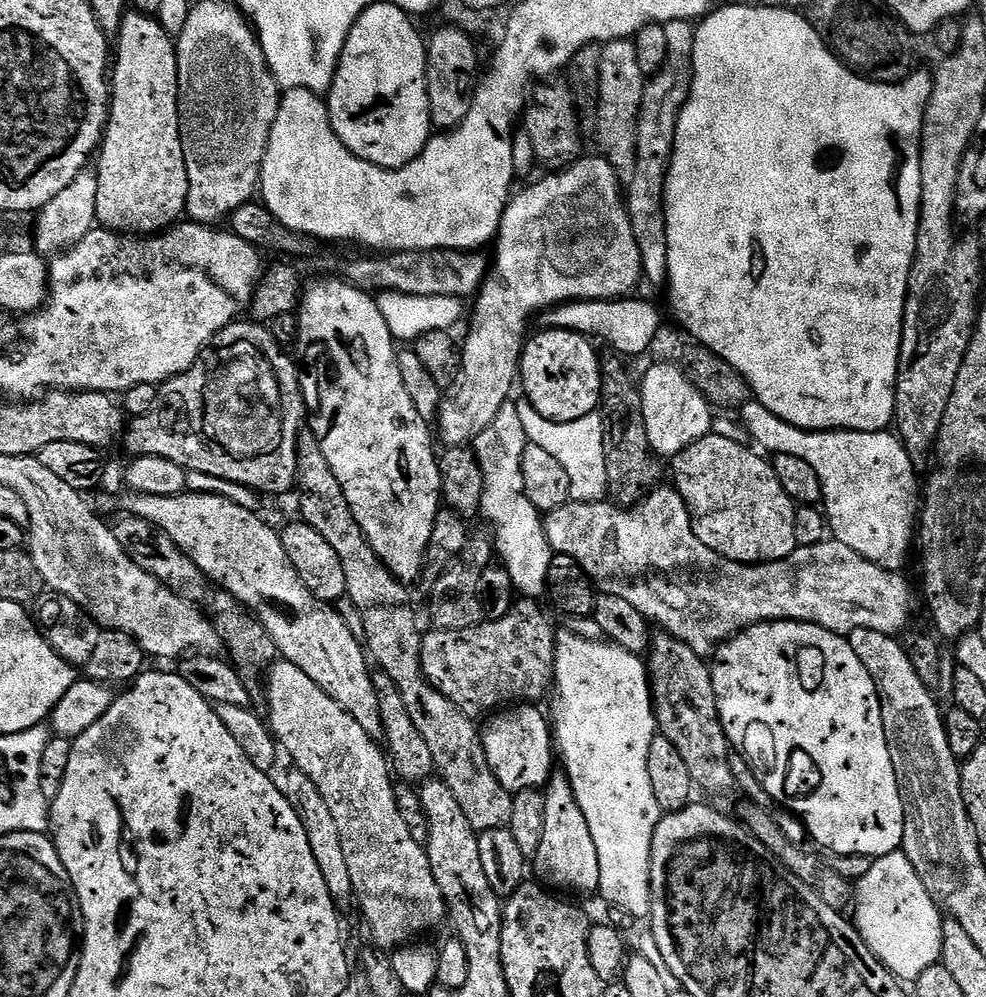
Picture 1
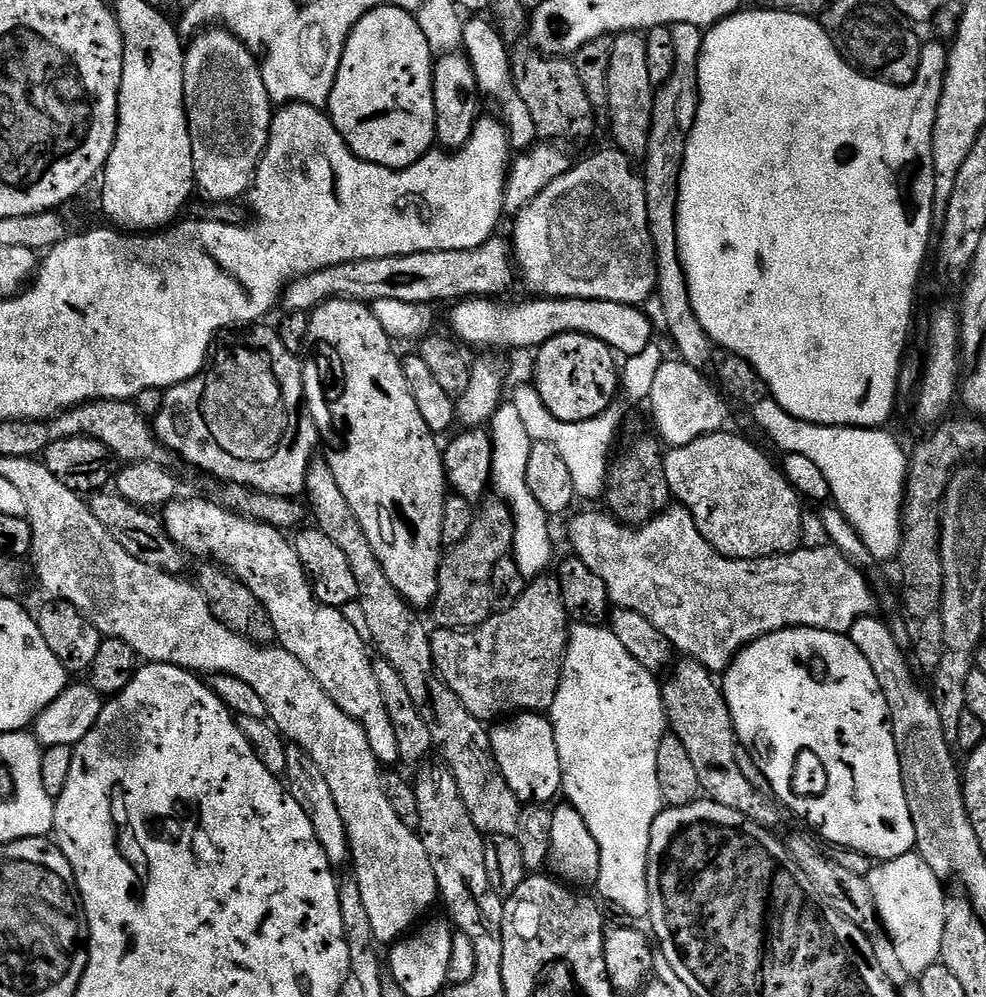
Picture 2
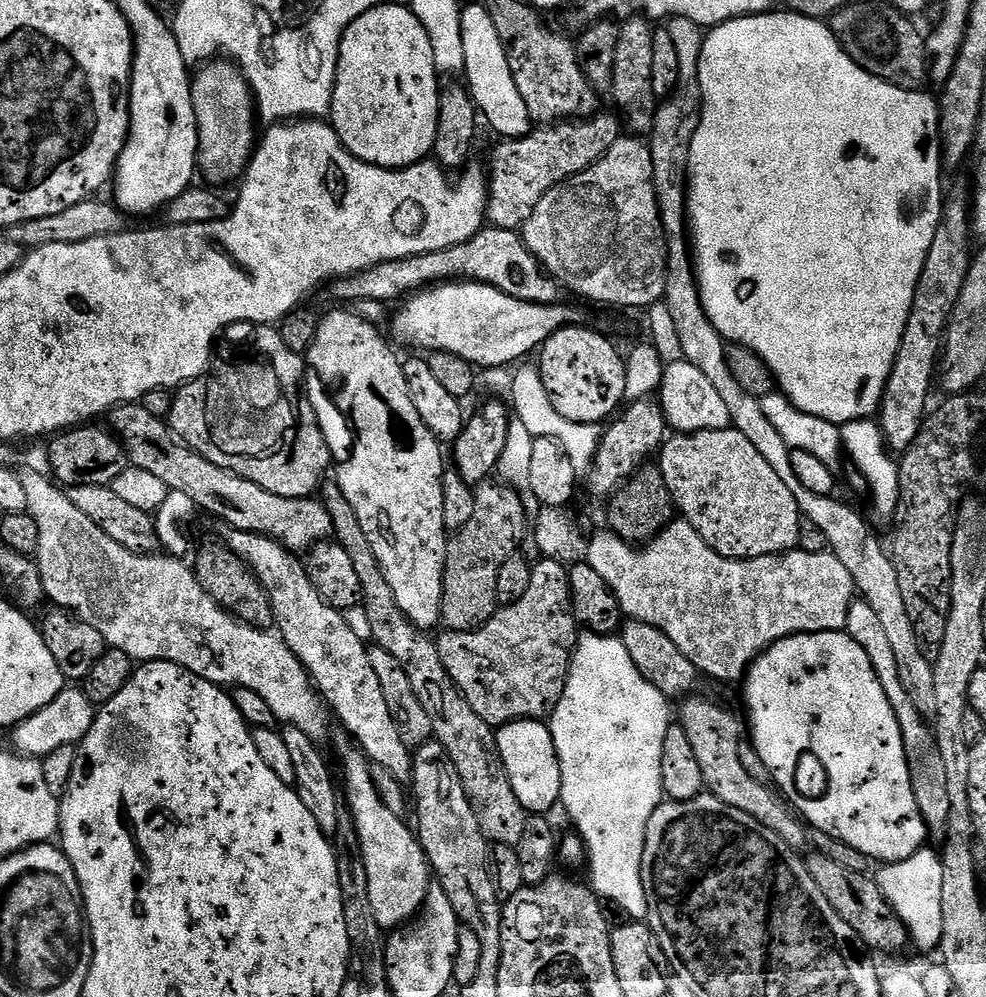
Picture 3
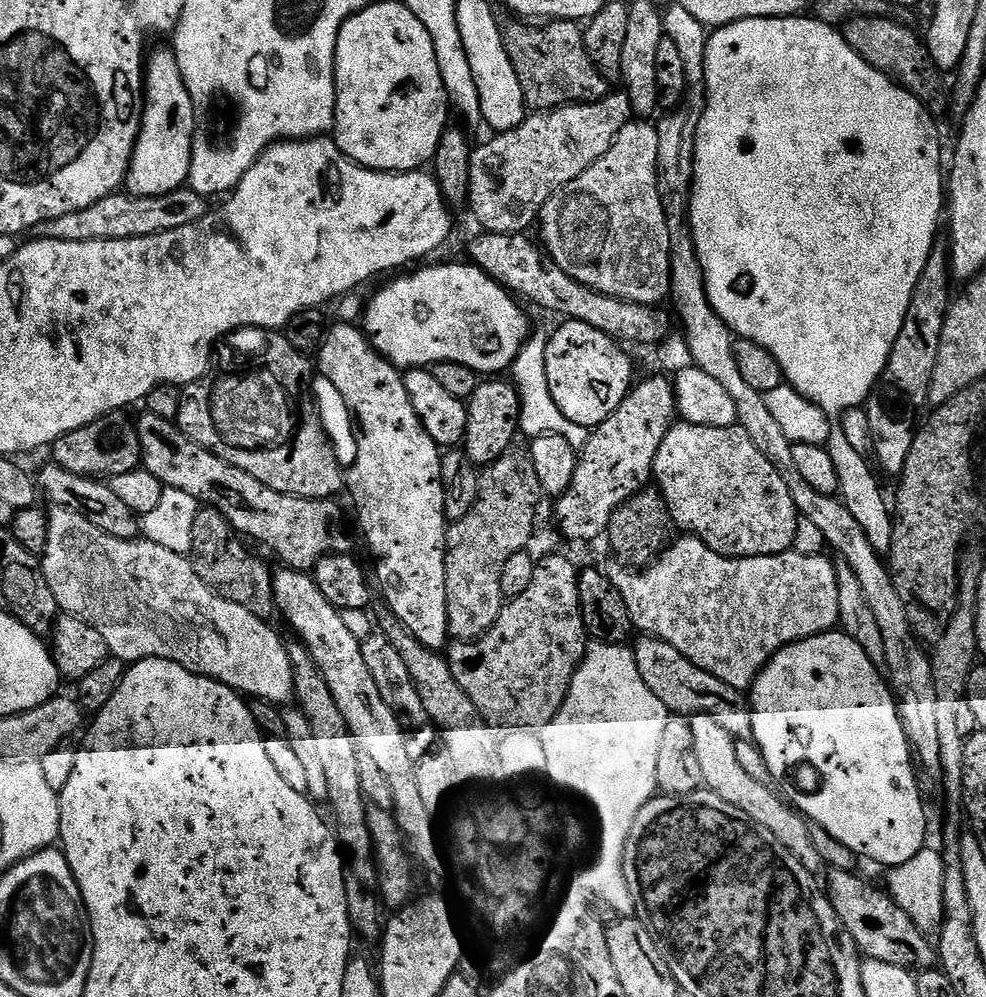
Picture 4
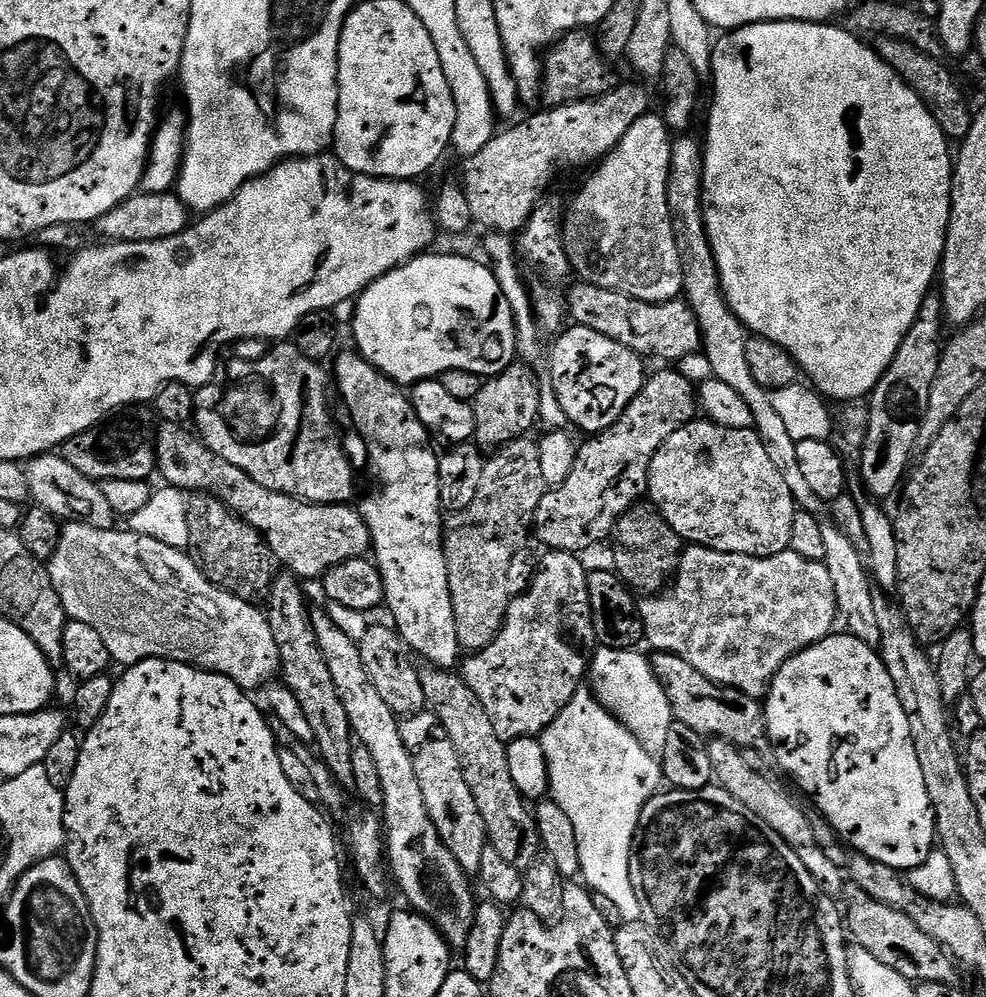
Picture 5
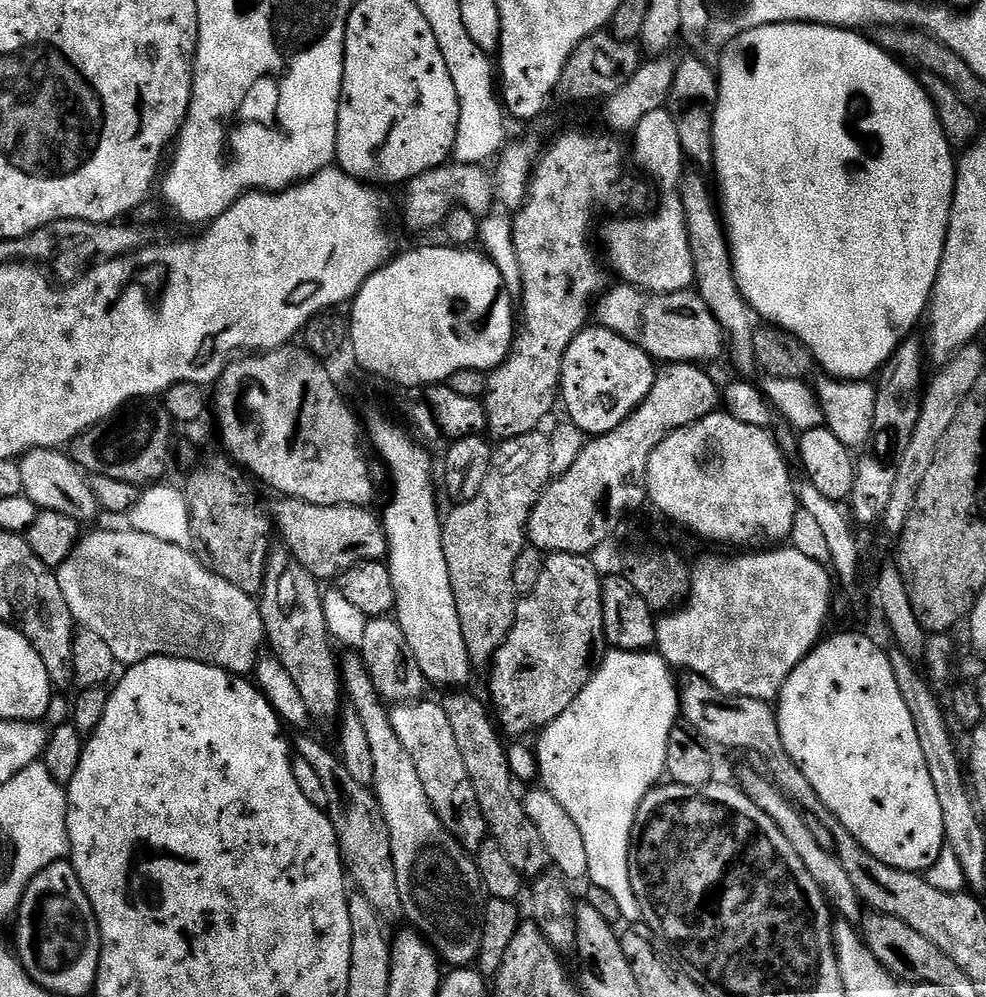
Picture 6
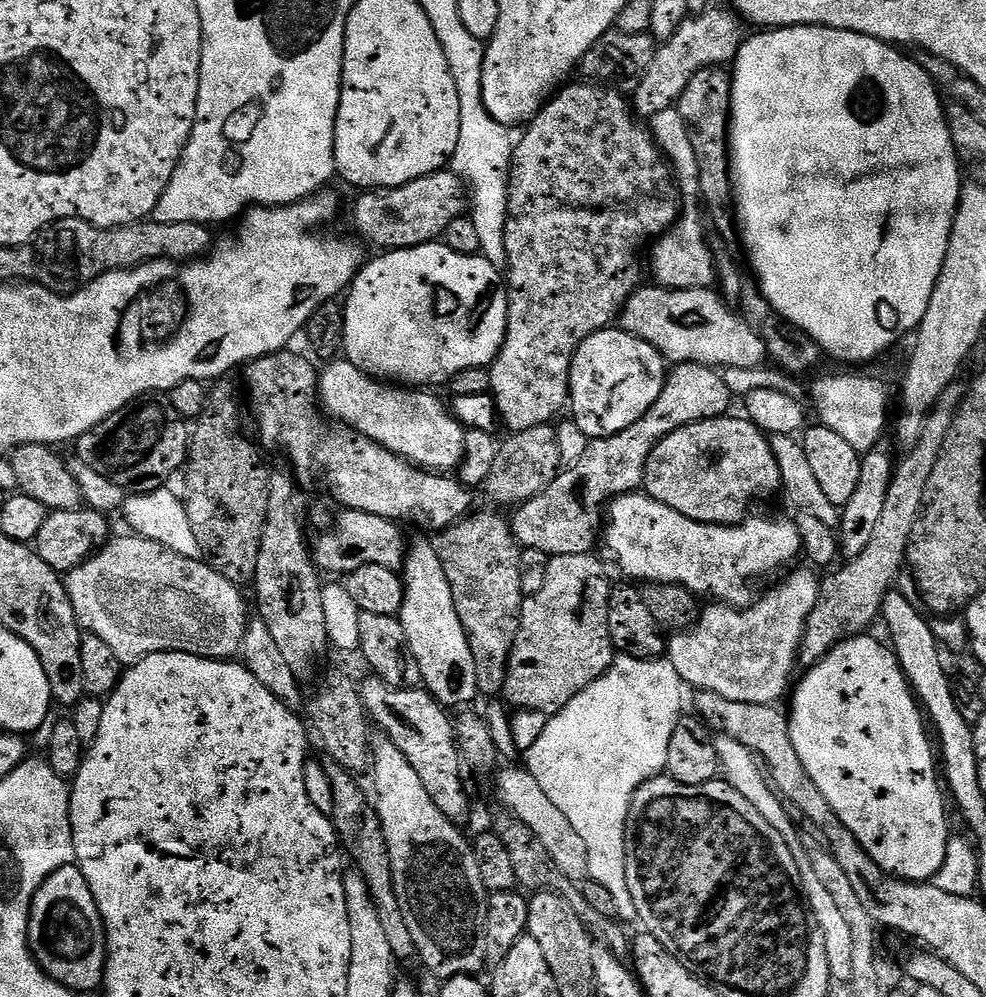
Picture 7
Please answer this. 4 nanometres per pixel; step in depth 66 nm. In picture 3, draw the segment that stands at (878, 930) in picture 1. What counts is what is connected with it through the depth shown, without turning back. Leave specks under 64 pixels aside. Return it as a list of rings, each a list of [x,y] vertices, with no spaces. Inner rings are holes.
[[[925,846],[914,855],[881,867],[878,883],[886,902],[908,931],[908,939],[922,951],[939,949],[942,938],[942,862],[937,849]]]

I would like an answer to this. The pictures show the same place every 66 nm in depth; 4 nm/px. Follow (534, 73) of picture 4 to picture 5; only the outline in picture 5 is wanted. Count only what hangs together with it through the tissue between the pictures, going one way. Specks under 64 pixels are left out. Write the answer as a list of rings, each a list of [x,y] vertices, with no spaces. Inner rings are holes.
[[[584,30],[565,32],[547,49],[542,60],[542,100],[548,106],[573,104],[579,100],[597,100],[616,87],[618,77],[612,73],[613,65],[600,53],[595,35]]]

